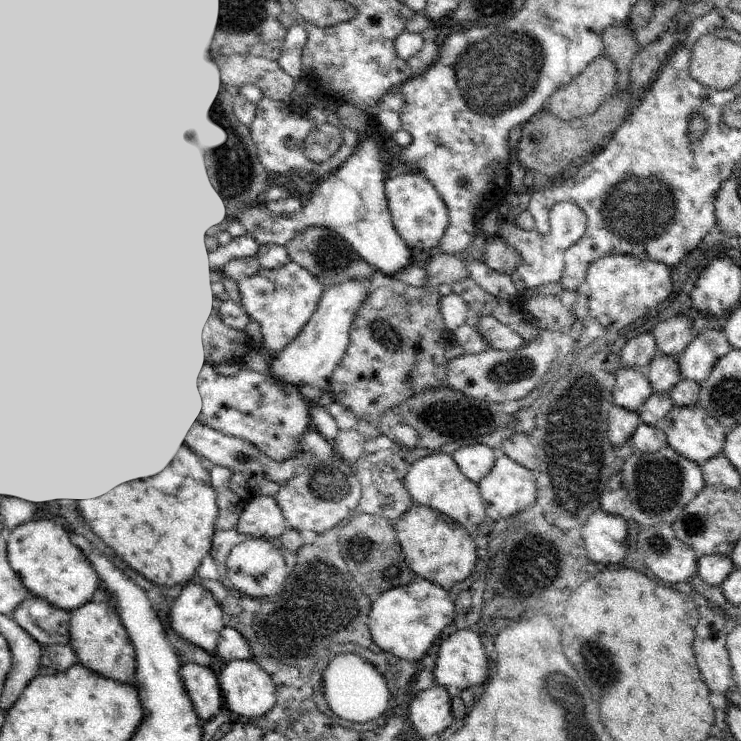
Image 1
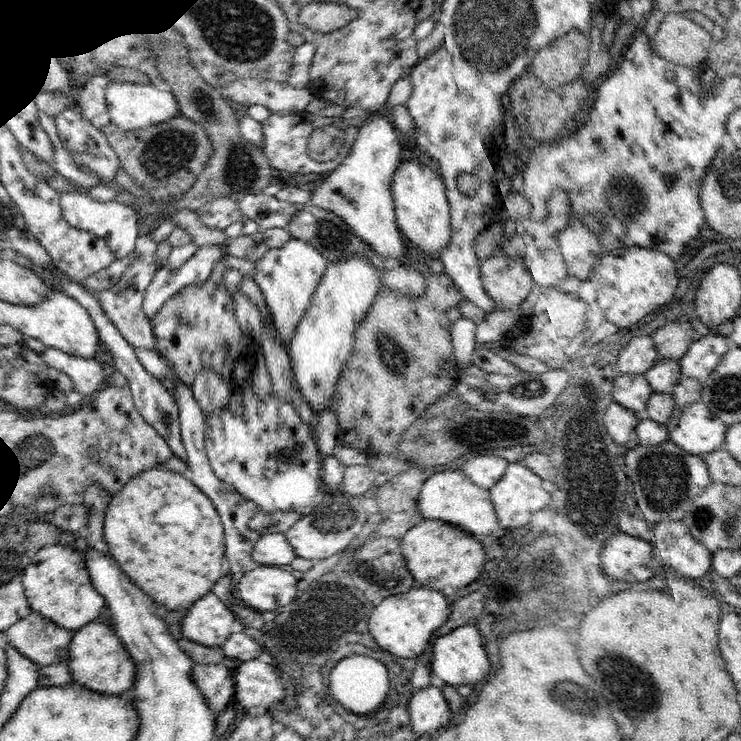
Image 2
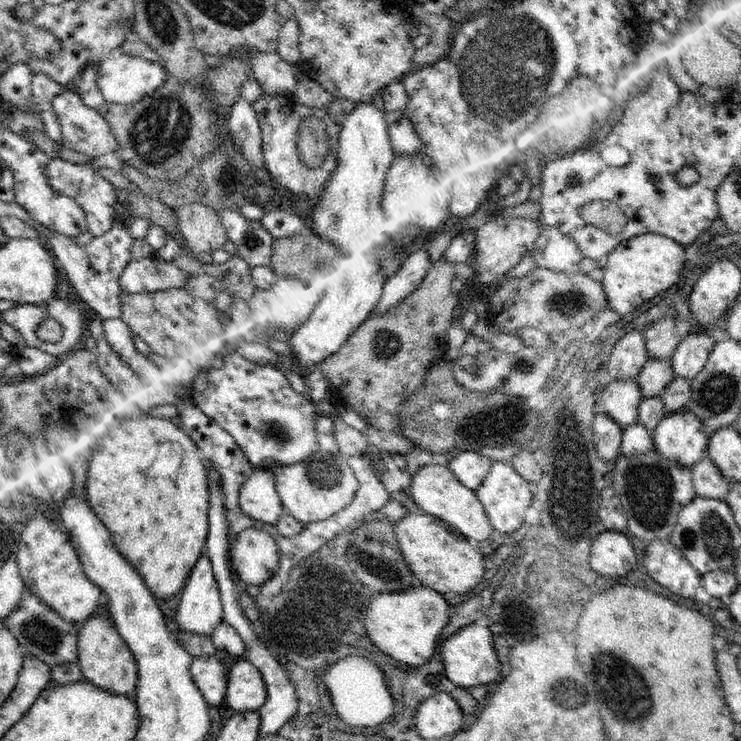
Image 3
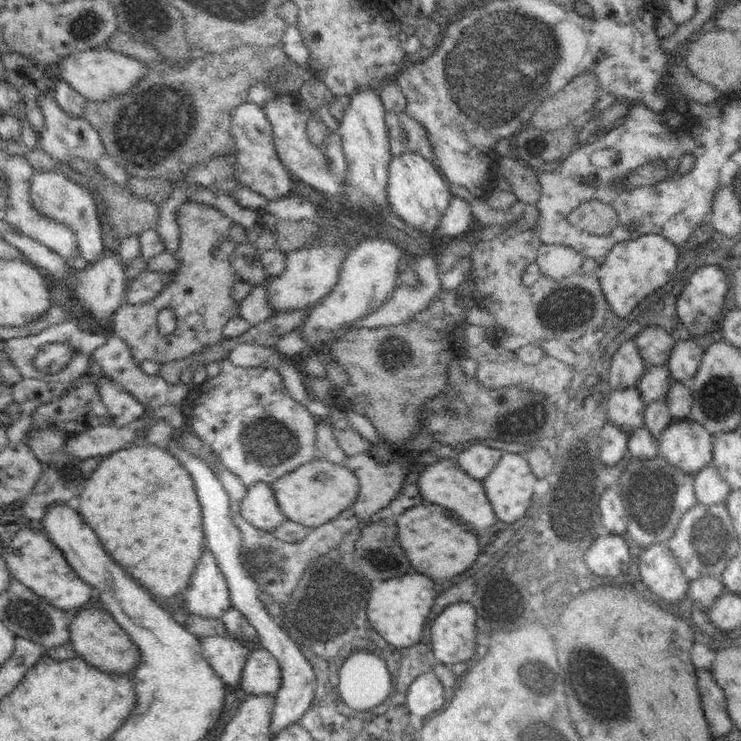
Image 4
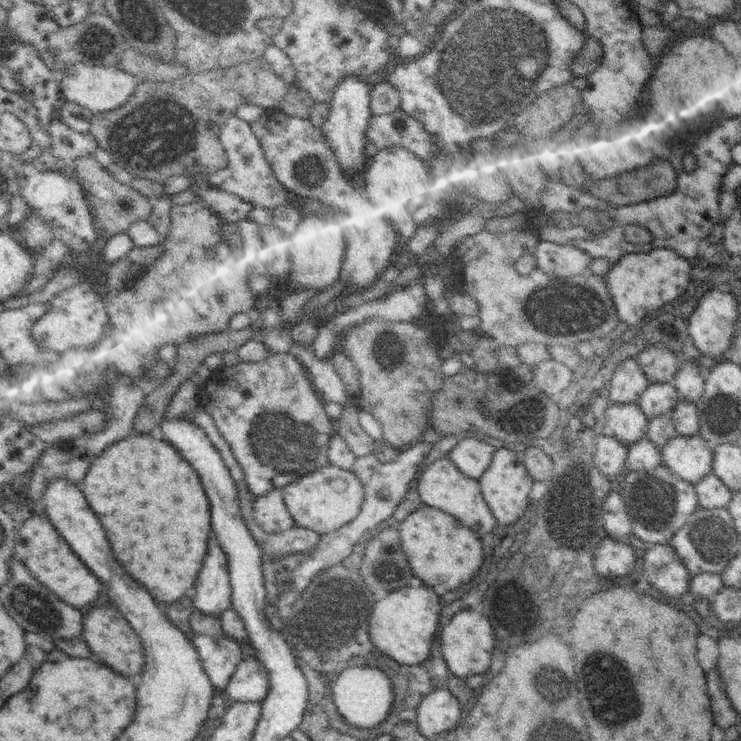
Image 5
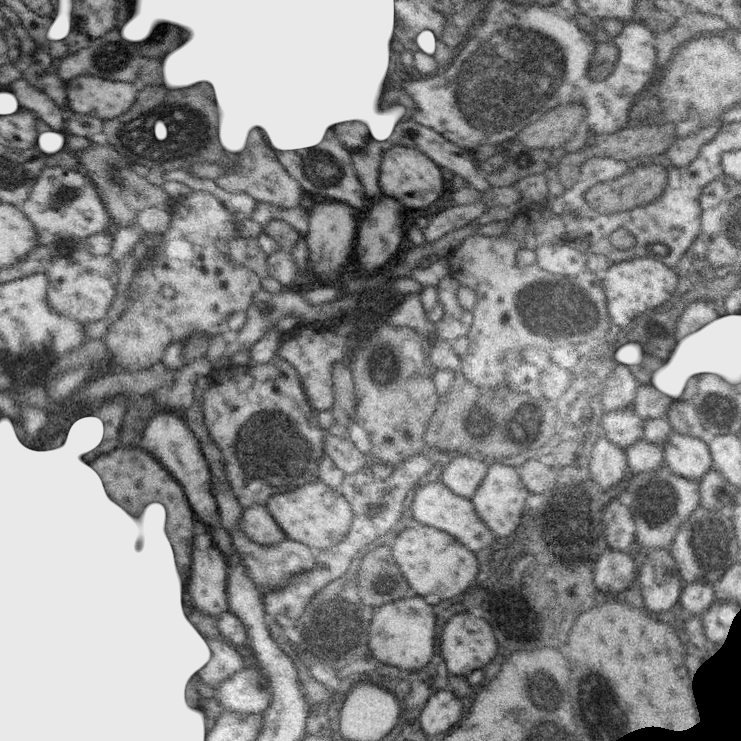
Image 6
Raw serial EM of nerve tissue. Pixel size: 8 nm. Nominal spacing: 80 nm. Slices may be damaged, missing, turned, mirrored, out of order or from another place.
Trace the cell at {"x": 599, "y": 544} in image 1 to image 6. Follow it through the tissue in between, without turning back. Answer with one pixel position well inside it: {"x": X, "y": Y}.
{"x": 614, "y": 571}

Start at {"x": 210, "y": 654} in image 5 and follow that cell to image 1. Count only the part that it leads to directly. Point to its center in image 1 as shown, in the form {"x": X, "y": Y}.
{"x": 202, "y": 684}

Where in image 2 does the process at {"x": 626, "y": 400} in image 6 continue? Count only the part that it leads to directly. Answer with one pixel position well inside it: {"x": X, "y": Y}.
{"x": 641, "y": 355}

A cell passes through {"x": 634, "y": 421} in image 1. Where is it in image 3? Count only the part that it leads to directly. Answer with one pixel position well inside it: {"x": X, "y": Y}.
{"x": 607, "y": 437}

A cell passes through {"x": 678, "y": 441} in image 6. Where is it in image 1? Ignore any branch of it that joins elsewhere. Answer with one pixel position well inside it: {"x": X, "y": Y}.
{"x": 692, "y": 431}

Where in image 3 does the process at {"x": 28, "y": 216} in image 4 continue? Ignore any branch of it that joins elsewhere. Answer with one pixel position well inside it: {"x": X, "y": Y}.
{"x": 59, "y": 213}

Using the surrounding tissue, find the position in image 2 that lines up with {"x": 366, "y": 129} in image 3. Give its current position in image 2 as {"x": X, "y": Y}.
{"x": 373, "y": 127}

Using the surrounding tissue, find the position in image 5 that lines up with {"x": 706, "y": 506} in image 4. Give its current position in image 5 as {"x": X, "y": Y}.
{"x": 709, "y": 504}

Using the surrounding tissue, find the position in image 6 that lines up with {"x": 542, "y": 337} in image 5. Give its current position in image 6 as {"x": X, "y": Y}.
{"x": 536, "y": 337}

